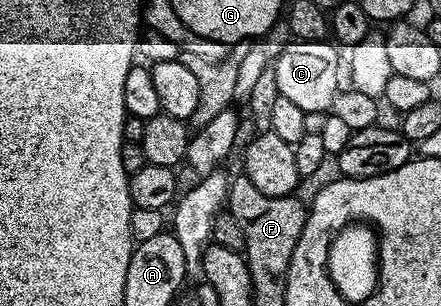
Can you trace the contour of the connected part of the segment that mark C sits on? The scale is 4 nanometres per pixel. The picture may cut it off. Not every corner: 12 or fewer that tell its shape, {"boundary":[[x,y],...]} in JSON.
{"boundary":[[291,41],[274,62],[279,95],[304,113],[371,128],[379,101],[339,90],[339,49]]}

